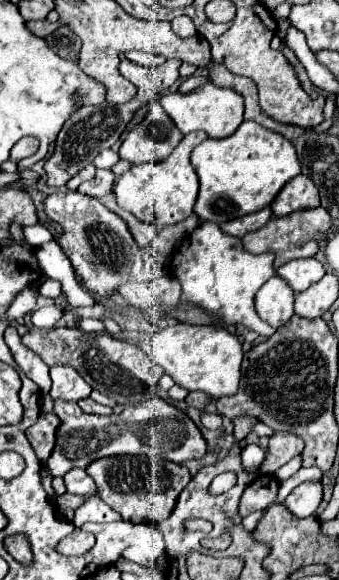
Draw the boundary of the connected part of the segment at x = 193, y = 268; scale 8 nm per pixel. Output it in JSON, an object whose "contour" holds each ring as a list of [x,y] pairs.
{"contour":[[[203,223],[175,251],[171,267],[183,287],[181,301],[207,309],[227,325],[247,325],[265,339],[275,333],[275,329],[261,321],[255,311],[257,289],[275,275],[273,253],[253,255],[243,247],[241,239],[225,235],[215,223]]]}

